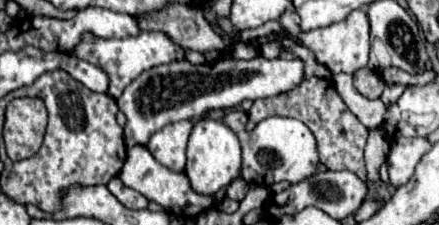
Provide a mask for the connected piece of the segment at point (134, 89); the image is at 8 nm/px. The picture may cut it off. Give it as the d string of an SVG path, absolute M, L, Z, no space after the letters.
M263 55L251 61L237 59L217 59L203 65L191 65L189 61L173 61L167 65L153 67L141 73L117 99L119 109L127 117L125 143L133 147L137 143L145 145L149 137L167 123L183 119L199 119L213 109L231 109L241 105L245 99L273 97L293 89L303 79L303 61L285 59L265 59Z

